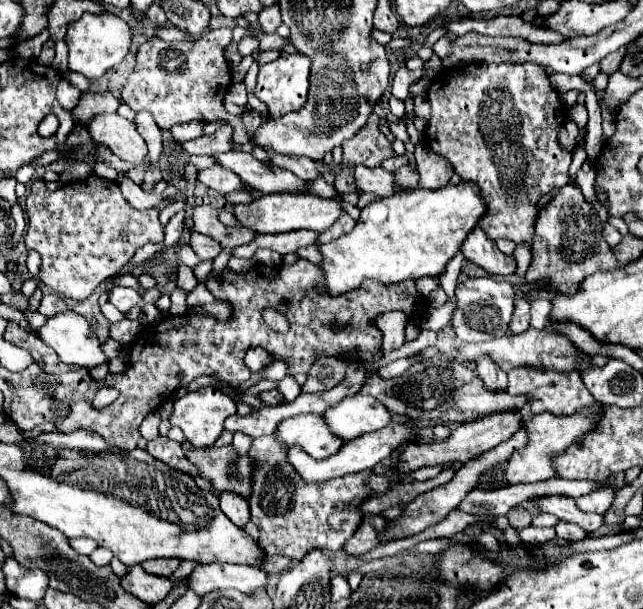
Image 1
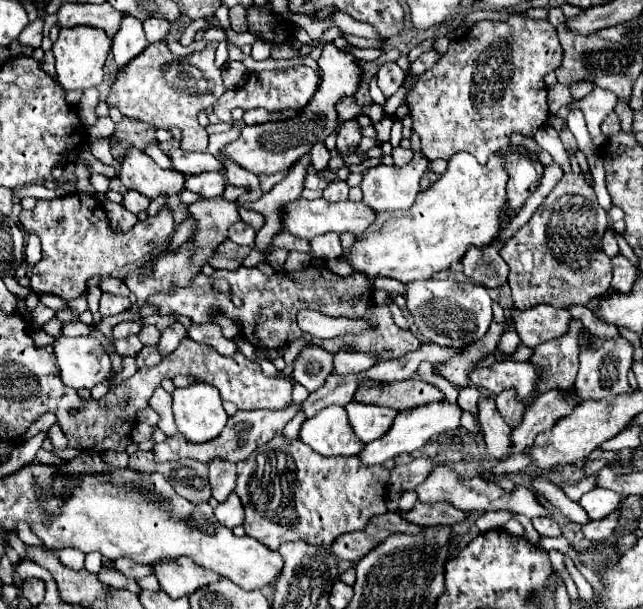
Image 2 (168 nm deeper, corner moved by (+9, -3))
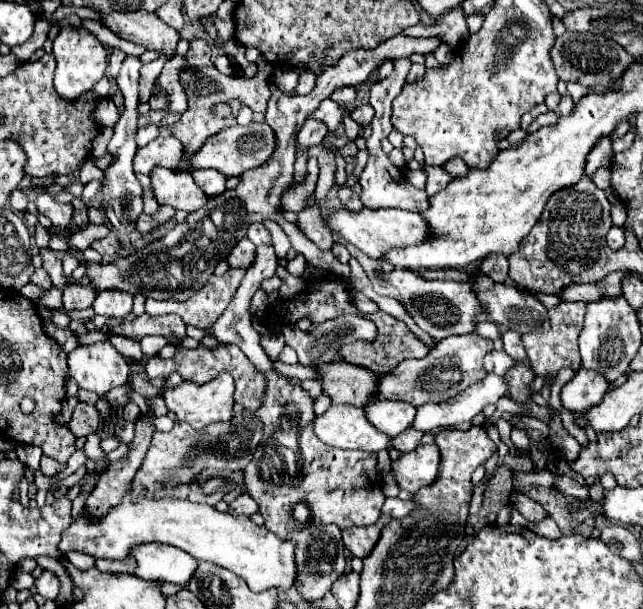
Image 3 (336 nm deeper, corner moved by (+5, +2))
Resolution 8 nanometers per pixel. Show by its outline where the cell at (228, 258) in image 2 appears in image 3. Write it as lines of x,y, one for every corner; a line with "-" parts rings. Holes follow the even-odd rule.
245,237
245,239
241,239
235,247
233,247
233,251
229,253
229,257
227,257
227,261
229,261
229,265
231,267
239,267
239,269
247,269
247,267
251,267
251,263
253,263
253,259
255,259
255,245

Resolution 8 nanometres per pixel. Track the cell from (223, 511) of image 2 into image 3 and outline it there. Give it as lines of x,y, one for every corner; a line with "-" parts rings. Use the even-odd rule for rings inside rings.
241,493
233,503
229,503
231,515
253,515
257,511
259,511
259,507
257,507
255,499
251,499
251,495
247,495
247,493

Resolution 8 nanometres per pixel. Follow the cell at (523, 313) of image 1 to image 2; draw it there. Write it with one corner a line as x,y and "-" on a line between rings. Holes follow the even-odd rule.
491,322
491,328
489,328
487,336
483,336
483,340
471,344
471,348
465,348
465,352
459,354
459,356
455,356
449,364
437,366
439,374
443,378
447,378
453,386
467,386
467,372
473,368
473,364
481,356
485,356
487,352
495,350
495,346
499,344
499,338
501,338
501,334
505,330
507,330
507,324

